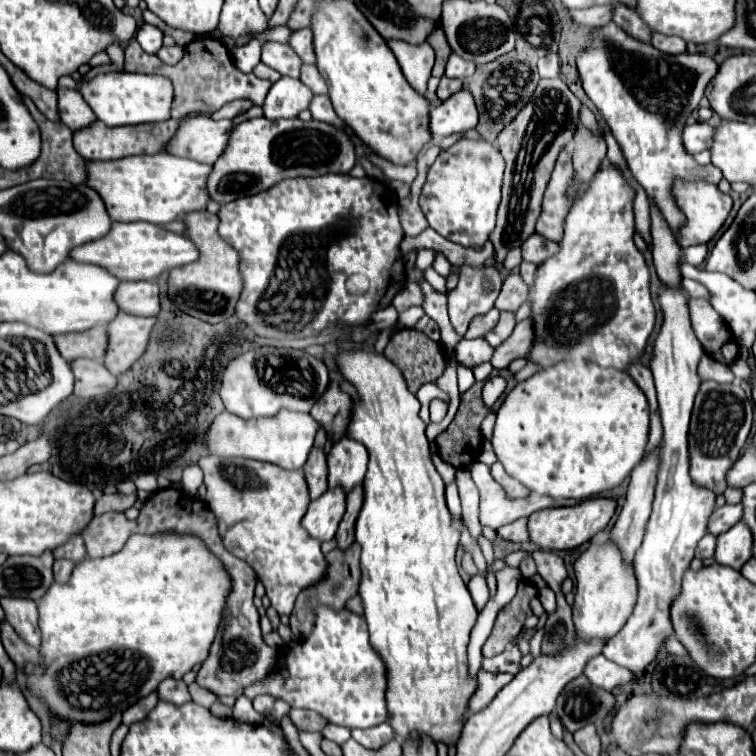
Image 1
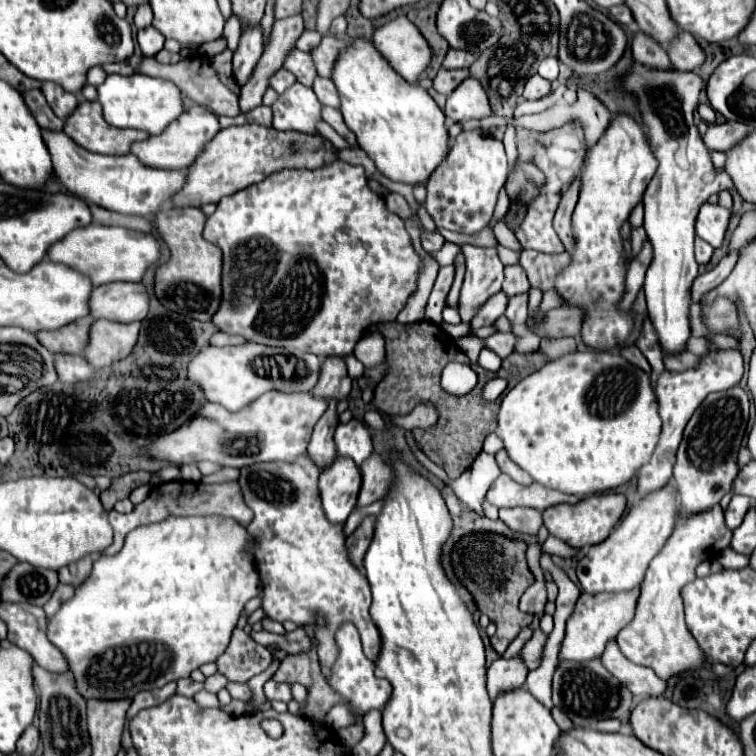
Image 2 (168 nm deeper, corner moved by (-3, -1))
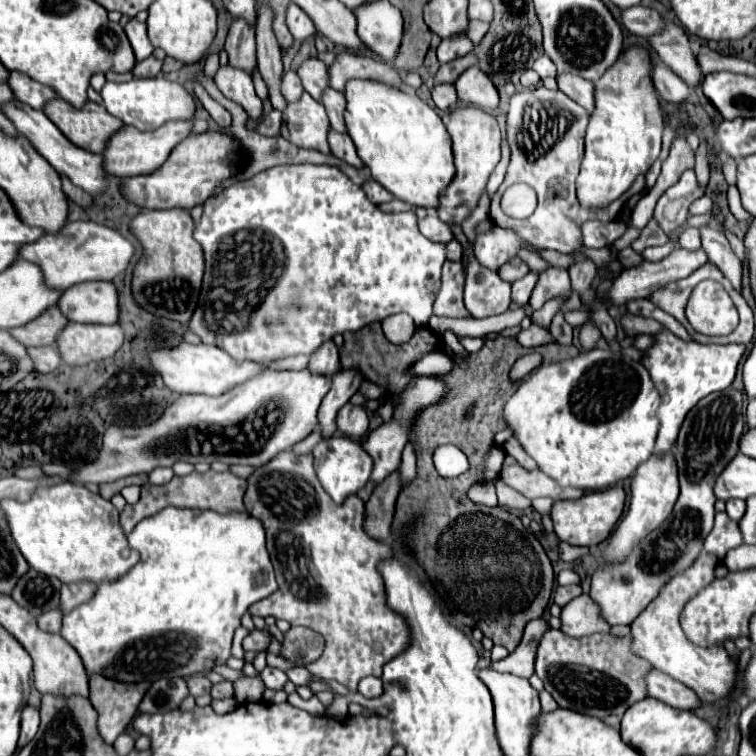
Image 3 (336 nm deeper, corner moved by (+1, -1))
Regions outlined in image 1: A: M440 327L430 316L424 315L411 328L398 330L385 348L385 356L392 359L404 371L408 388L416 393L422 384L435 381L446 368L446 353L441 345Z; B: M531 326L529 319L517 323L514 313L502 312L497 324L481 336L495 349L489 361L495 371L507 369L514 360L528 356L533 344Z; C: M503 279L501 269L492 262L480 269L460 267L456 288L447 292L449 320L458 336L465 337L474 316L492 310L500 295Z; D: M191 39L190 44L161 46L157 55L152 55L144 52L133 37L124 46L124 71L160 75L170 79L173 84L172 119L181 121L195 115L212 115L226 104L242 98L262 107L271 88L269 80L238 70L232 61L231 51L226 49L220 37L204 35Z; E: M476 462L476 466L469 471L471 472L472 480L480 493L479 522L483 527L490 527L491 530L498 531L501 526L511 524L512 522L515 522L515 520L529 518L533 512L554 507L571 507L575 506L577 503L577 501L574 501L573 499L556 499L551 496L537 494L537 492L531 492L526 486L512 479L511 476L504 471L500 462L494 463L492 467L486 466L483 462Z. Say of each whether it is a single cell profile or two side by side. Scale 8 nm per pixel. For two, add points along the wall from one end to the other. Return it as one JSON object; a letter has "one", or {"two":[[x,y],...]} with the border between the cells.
{"A":{"two":[[410,328],[421,331],[440,343]]},"B":{"two":[[517,323],[509,335],[495,349]]},"C":"one","D":{"two":[[184,45],[183,55],[173,64],[165,63],[157,54]]},"E":{"two":[[490,467],[491,476],[501,486],[508,498],[526,497],[531,492]]}}

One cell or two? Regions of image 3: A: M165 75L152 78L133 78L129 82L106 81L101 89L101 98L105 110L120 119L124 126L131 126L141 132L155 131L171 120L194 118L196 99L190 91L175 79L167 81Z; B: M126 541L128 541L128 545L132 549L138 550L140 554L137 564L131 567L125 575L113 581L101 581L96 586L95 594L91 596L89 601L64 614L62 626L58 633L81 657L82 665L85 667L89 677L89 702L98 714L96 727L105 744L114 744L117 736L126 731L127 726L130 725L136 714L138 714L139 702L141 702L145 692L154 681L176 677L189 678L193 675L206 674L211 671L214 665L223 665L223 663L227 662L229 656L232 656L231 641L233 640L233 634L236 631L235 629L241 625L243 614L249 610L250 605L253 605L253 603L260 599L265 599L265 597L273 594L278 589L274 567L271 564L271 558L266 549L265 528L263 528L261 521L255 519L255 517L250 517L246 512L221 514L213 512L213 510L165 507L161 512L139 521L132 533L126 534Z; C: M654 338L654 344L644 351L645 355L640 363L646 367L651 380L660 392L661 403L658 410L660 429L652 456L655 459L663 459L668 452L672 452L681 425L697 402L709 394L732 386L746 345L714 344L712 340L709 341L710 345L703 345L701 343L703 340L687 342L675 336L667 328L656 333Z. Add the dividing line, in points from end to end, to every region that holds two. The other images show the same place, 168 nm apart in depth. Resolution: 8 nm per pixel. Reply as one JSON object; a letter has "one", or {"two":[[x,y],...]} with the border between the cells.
{"A":"one","B":{"two":[[89,677],[102,675],[122,683],[146,681],[149,684]]},"C":"one"}

